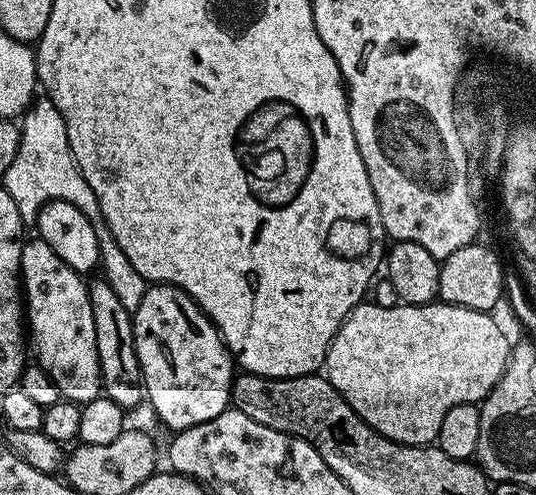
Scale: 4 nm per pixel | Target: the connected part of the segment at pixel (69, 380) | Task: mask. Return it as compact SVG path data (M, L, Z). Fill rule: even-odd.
M39 237L22 242L21 269L19 272L23 284L23 307L27 312L27 335L31 340L31 351L37 354L35 363L49 375L58 387L60 398L70 403L84 405L102 394L99 353L95 345L95 317L91 317L91 301L86 280L73 271Z

